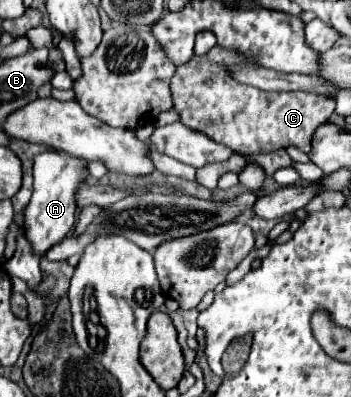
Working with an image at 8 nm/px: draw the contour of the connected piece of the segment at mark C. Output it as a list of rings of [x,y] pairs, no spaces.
[[[216,45],[210,53],[202,57],[194,55],[182,69],[176,69],[172,77],[172,97],[180,121],[240,155],[272,153],[288,145],[296,145],[300,151],[308,153],[314,131],[334,113],[334,103],[312,91],[274,93],[234,83],[234,79],[226,75],[230,63],[246,63],[246,59],[238,59],[236,51],[226,51]]]

